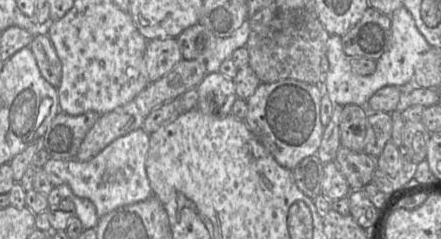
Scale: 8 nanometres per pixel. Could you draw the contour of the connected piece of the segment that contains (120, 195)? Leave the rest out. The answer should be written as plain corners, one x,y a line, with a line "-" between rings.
143,128
119,137
88,161
56,160
50,158
43,166
53,186
67,184
74,195
90,200
96,207
99,218
109,212
153,196
146,171
149,136

